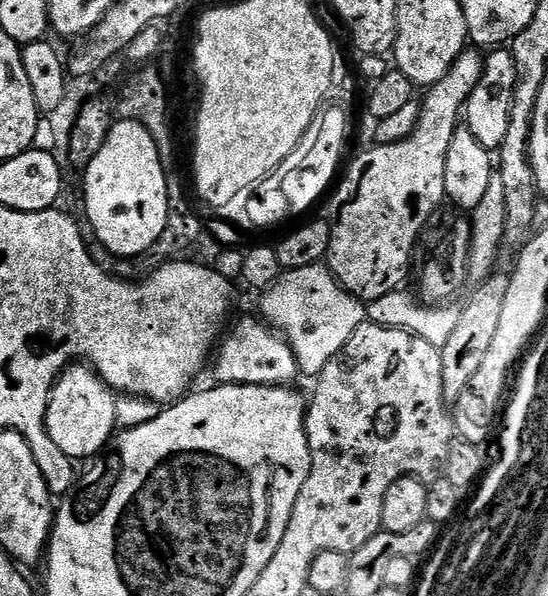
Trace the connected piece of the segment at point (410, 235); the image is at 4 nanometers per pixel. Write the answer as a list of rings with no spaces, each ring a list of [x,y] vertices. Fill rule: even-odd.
[[[466,50],[439,78],[439,82],[428,85],[425,100],[420,101],[421,113],[415,130],[407,138],[394,144],[377,144],[370,152],[357,156],[353,165],[345,172],[337,193],[333,196],[333,208],[337,211],[337,221],[332,221],[331,242],[327,267],[333,271],[333,277],[345,289],[362,302],[378,300],[383,294],[391,294],[402,287],[409,276],[409,263],[412,262],[413,247],[425,228],[425,223],[433,216],[433,211],[445,200],[443,174],[447,170],[447,149],[455,130],[462,121],[465,103],[471,98],[471,90],[479,84],[483,74],[485,56],[477,50]]]

